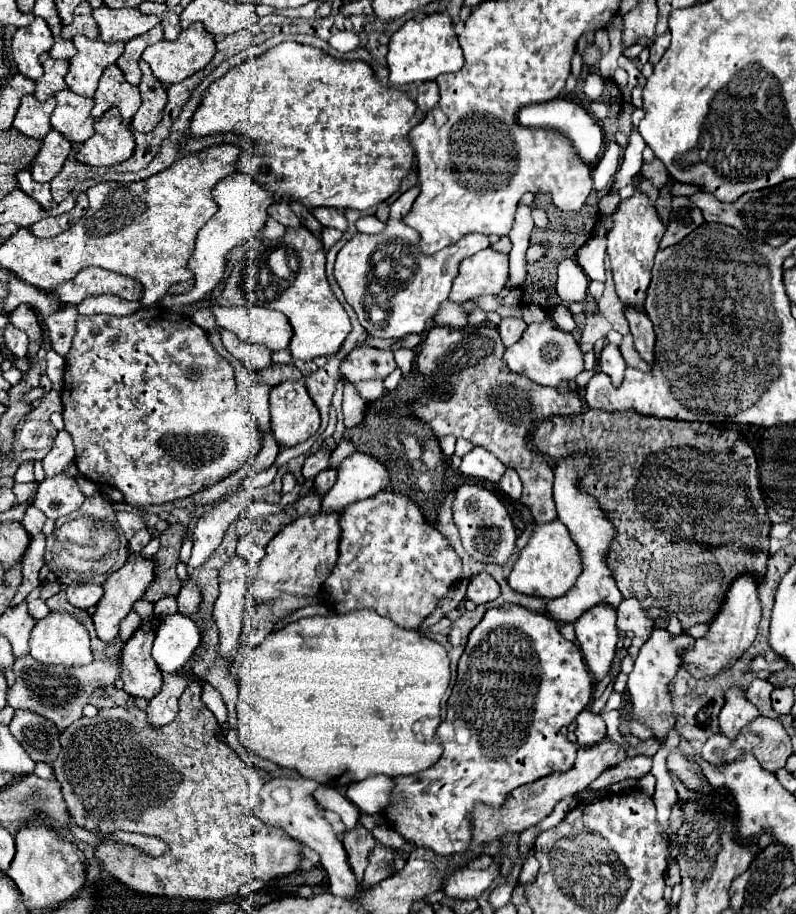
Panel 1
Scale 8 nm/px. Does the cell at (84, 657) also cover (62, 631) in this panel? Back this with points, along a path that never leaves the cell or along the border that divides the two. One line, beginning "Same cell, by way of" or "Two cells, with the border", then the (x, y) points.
Same cell, by way of (74, 644)

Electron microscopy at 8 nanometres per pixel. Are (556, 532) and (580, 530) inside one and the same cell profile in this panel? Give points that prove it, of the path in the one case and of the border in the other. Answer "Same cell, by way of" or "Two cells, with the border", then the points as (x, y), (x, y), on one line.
Two cells, with the border (573, 586), (577, 582), (577, 578), (582, 574), (583, 569), (580, 548), (573, 542), (567, 527), (559, 519), (556, 519)

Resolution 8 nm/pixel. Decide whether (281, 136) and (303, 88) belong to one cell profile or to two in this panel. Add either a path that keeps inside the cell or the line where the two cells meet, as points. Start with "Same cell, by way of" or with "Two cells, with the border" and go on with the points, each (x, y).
Same cell, by way of (273, 128), (281, 99), (290, 96)

